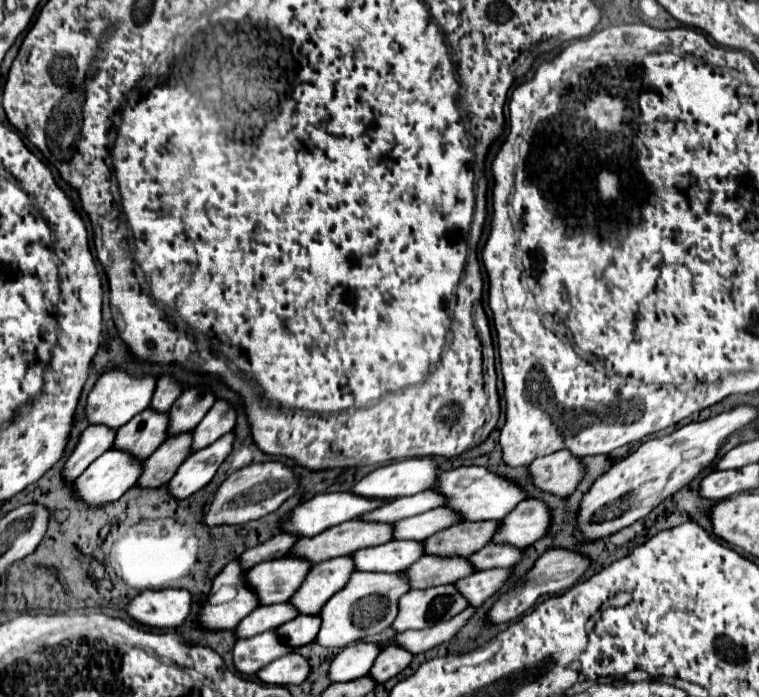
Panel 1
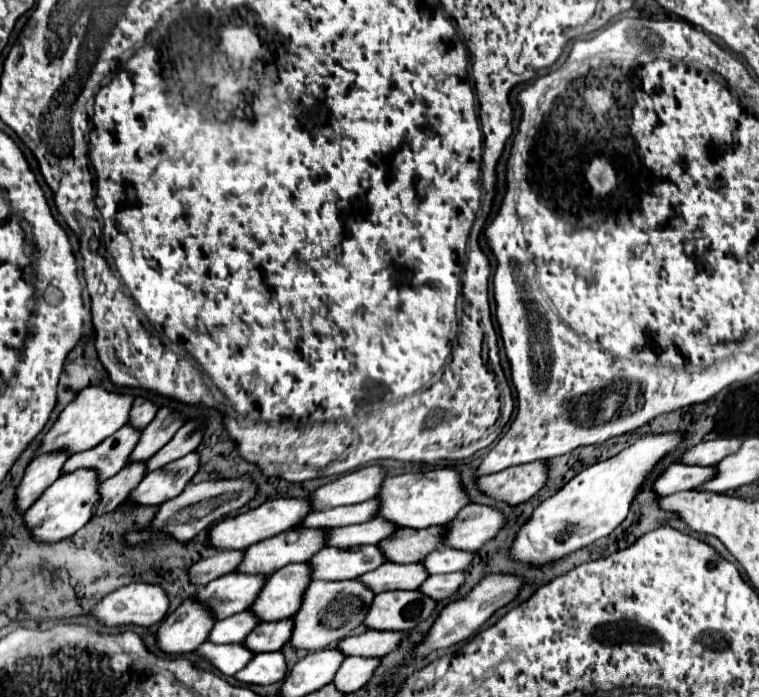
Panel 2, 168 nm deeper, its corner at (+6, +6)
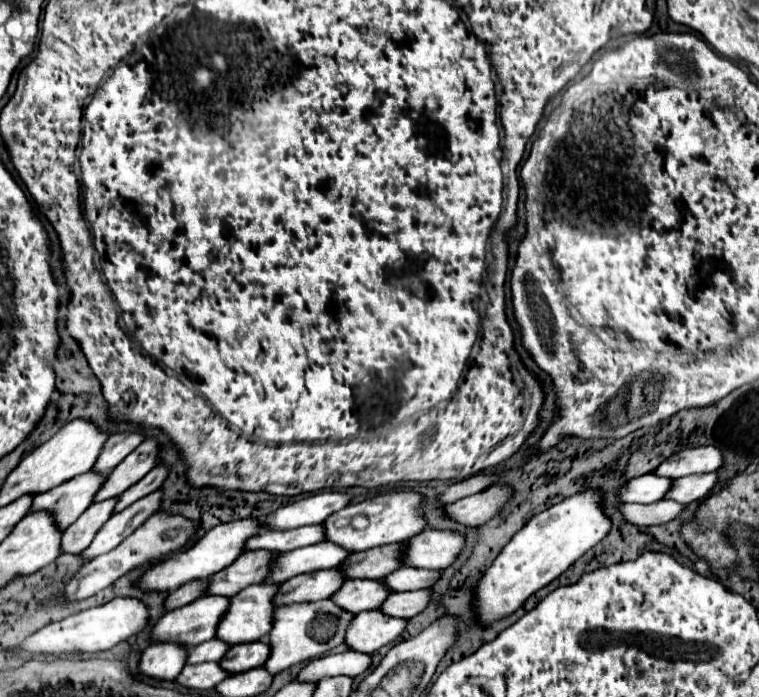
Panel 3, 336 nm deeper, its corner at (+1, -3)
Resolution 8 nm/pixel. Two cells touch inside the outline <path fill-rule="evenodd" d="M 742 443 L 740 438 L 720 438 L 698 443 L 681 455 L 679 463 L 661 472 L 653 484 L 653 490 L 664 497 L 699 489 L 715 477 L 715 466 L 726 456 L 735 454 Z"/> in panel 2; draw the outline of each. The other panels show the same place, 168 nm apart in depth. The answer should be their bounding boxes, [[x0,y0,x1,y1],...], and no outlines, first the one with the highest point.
[[680,438,743,466],[653,462,715,497]]

